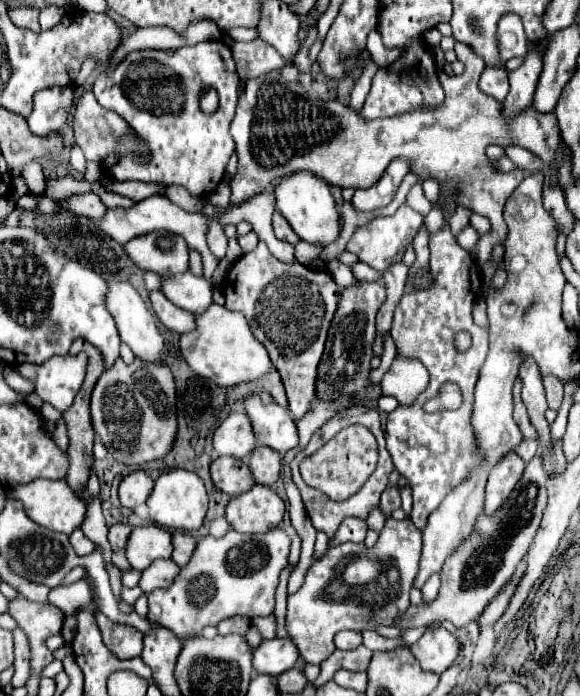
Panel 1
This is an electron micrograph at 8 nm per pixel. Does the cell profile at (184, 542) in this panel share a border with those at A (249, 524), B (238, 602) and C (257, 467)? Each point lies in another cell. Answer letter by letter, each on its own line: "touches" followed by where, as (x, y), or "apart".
A: apart
B: touches (191, 556)
C: apart

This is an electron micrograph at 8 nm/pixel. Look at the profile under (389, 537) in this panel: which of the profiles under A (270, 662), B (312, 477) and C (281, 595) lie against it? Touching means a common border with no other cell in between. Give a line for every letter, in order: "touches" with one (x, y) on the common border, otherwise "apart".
A: touches (295, 647)
B: apart
C: touches (285, 617)

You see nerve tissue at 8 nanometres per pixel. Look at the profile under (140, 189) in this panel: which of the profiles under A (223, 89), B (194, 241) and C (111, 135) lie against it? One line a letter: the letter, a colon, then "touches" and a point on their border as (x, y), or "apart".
A: touches (139, 181)
B: touches (147, 197)
C: apart

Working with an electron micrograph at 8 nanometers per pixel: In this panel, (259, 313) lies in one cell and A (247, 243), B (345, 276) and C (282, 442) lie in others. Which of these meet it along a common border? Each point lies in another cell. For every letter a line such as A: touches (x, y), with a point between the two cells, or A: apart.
A: touches (252, 249)
B: touches (333, 278)
C: touches (290, 412)

